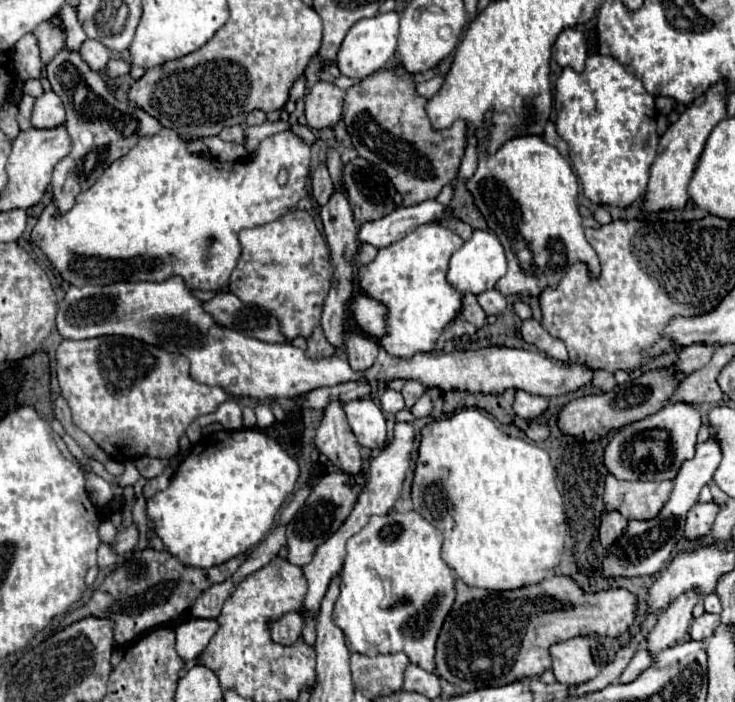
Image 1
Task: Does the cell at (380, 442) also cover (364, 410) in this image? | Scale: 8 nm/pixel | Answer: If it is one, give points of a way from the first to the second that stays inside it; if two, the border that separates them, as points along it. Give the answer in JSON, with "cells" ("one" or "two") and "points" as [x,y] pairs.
{"cells":"one","points":[[379,425]]}

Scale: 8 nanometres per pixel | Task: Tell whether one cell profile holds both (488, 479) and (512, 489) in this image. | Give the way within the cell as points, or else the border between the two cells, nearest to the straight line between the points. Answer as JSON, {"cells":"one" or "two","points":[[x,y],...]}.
{"cells":"one","points":[[500,481]]}

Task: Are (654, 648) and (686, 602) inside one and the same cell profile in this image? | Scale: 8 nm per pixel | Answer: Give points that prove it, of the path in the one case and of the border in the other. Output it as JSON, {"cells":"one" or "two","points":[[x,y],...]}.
{"cells":"one","points":[[672,625]]}

